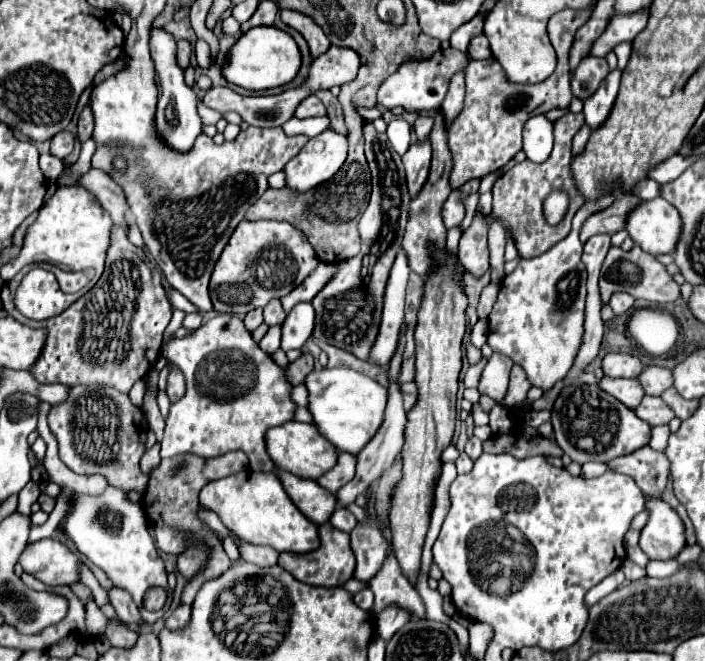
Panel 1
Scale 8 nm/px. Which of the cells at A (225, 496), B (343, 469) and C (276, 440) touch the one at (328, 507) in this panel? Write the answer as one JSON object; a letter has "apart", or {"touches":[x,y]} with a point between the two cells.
{"A":{"touches":[292,500]},"B":{"touches":[323,487]},"C":{"touches":[296,475]}}

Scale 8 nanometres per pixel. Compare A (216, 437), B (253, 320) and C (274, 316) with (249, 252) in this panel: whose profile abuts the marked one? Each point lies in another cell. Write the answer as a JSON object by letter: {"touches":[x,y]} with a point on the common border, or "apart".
{"A":{"touches":[231,313]},"B":{"touches":[252,309]},"C":{"touches":[270,300]}}

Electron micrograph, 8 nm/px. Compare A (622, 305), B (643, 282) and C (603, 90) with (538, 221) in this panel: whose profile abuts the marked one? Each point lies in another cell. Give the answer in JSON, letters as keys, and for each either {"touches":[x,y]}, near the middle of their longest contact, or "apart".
{"A":"apart","B":"apart","C":{"touches":[583,117]}}

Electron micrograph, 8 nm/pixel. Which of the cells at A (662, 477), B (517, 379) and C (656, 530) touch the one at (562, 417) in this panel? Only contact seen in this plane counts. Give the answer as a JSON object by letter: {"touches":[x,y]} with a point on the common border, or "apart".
{"A":{"touches":[627,454]},"B":"apart","C":"apart"}

